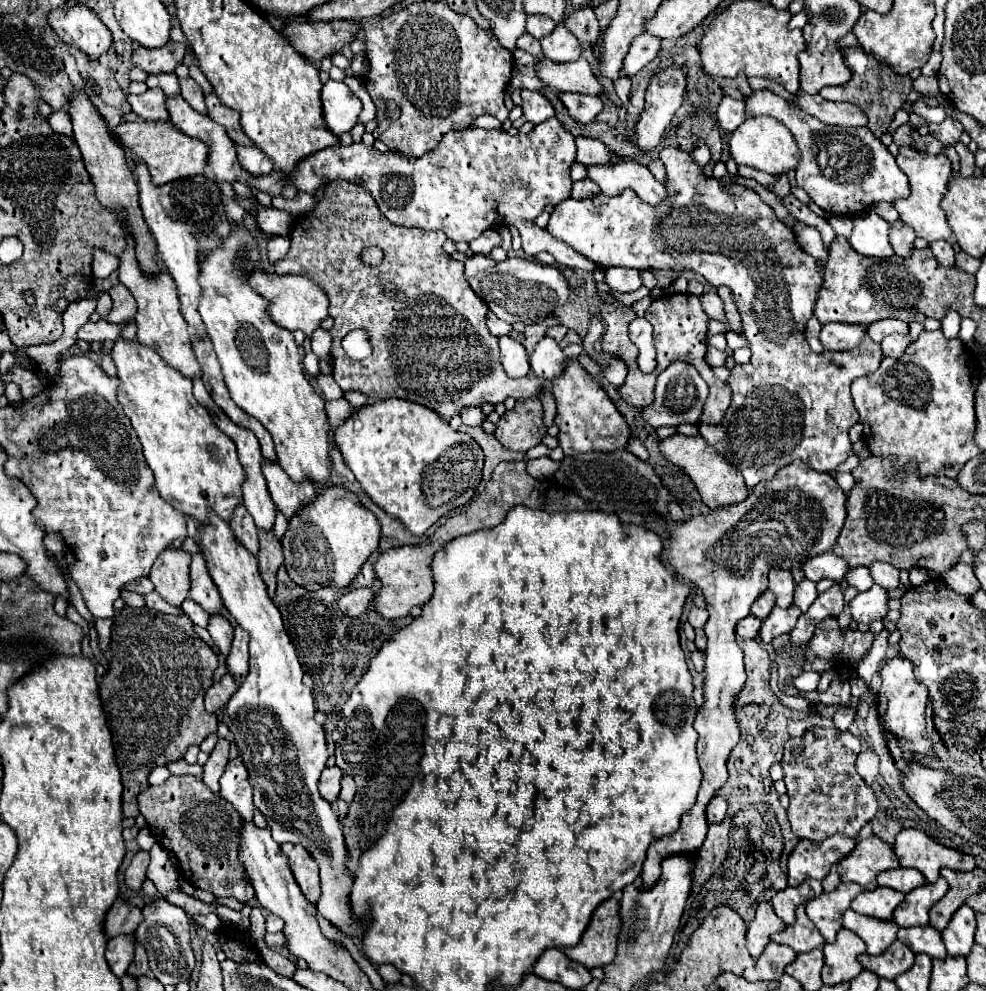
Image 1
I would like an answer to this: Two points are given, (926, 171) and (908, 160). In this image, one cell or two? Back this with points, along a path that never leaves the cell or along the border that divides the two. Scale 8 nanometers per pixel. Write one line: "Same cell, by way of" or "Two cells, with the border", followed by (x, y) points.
Same cell, by way of (914, 173)

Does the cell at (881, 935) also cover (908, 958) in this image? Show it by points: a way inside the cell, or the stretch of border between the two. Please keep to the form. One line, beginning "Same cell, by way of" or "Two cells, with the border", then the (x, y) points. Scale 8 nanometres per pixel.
Two cells, with the border (867, 952), (873, 956), (881, 955), (897, 940)

